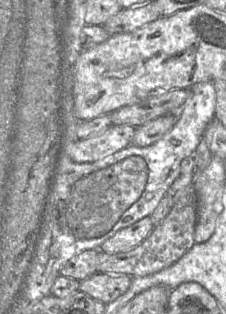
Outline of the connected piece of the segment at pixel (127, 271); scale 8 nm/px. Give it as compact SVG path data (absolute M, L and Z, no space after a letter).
M194 183L178 194L167 216L155 225L148 237L134 249L117 254L99 252L97 272L110 275L128 275L131 278L157 273L185 255L195 244L194 233L197 223L197 194Z

